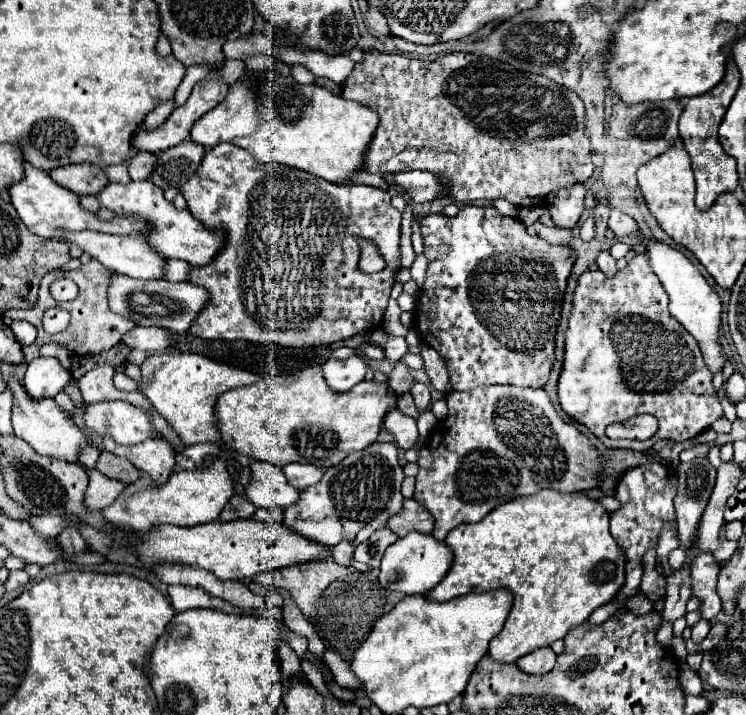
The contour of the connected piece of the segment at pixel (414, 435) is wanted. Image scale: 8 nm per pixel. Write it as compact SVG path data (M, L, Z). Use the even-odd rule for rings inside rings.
M398 409L388 413L388 419L384 419L384 427L396 437L402 449L412 448L420 439L416 419L400 413Z

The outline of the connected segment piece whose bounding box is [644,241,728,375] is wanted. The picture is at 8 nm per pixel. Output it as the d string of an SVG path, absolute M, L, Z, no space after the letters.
M660 241L644 243L644 247L646 247L646 255L650 259L652 271L658 275L658 279L662 281L662 285L670 297L670 303L668 303L670 315L674 315L674 319L678 319L682 323L682 327L690 335L694 335L712 375L720 373L728 361L728 357L722 349L722 341L720 341L720 313L722 313L720 297L712 291L712 287L706 283L706 279L700 275L700 271L688 261L688 257L684 253L680 253L676 247L668 245L668 243L660 243Z

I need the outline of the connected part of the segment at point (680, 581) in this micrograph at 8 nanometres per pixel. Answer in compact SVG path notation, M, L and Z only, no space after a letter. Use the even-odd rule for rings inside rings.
M686 557L682 571L674 571L672 575L666 577L666 601L662 619L672 623L678 617L684 617L688 599L690 599L690 557Z

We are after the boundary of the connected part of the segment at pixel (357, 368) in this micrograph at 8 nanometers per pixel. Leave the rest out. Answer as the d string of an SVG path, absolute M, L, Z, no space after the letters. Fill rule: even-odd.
M350 355L348 359L328 359L322 367L326 383L334 391L348 391L356 383L364 381L366 361L360 355Z

